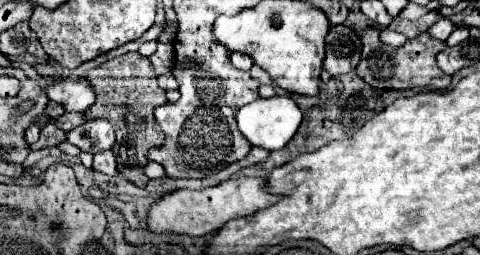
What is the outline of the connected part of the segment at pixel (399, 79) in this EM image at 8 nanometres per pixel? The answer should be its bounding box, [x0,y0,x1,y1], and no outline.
[357,27,445,89]

